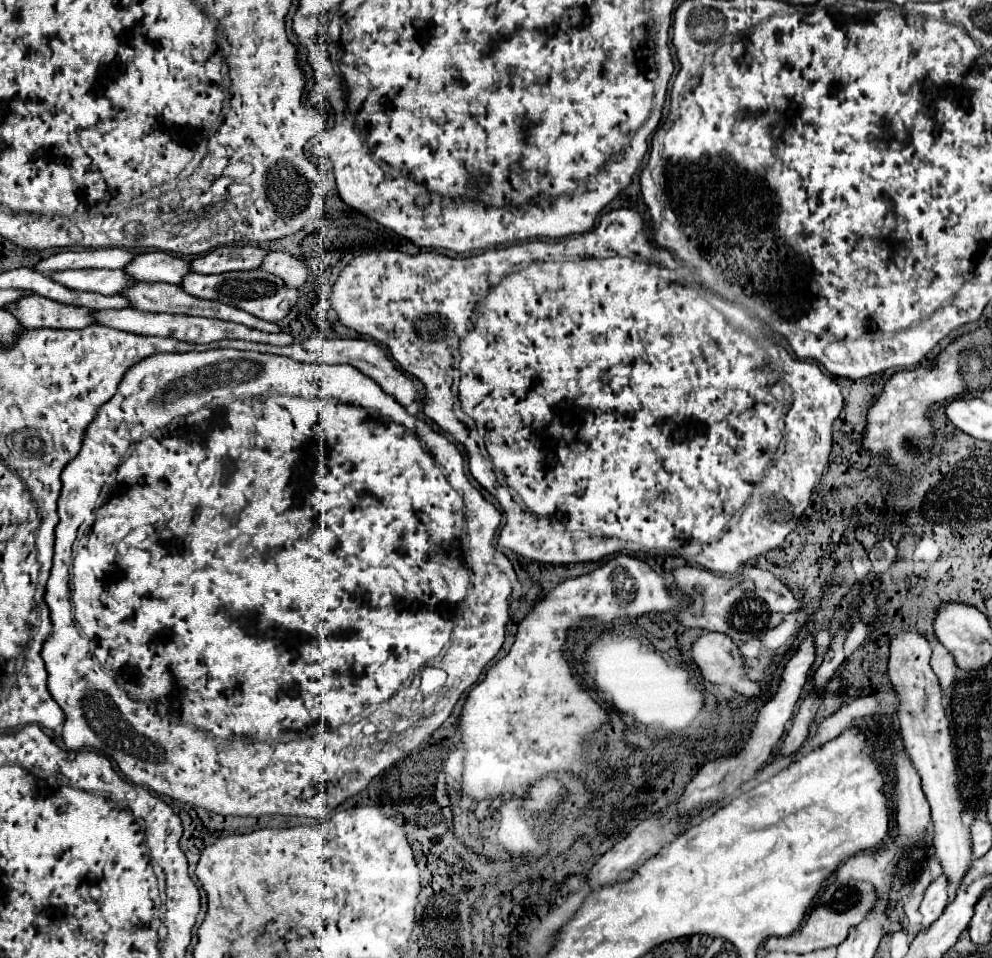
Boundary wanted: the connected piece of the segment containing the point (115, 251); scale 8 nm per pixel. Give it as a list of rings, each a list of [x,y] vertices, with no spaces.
[[[99,248],[99,250],[81,250],[81,252],[59,252],[45,260],[41,260],[35,270],[39,272],[55,272],[65,268],[123,268],[131,258],[133,252],[123,248]]]

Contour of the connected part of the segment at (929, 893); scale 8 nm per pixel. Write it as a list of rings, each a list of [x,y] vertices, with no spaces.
[[[939,876],[925,890],[923,902],[919,906],[919,912],[923,916],[923,928],[929,928],[943,914],[947,900],[949,900],[949,894],[947,894],[947,886],[945,886],[945,876]]]

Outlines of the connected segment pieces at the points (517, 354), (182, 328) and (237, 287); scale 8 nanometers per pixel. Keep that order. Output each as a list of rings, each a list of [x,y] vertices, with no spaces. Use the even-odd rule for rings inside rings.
[[[617,208],[603,214],[593,230],[579,234],[577,237],[567,237],[555,242],[536,239],[533,242],[513,244],[507,248],[489,248],[487,252],[469,258],[449,258],[437,252],[421,252],[411,256],[398,249],[380,248],[380,246],[371,248],[361,252],[361,256],[353,258],[339,272],[331,292],[327,292],[323,300],[329,304],[331,310],[335,310],[343,326],[355,330],[361,336],[369,336],[385,344],[391,352],[391,358],[407,374],[415,376],[425,384],[427,390],[423,398],[425,416],[437,422],[465,448],[469,456],[471,476],[491,496],[499,500],[499,504],[507,514],[505,528],[501,530],[497,540],[501,548],[513,550],[523,558],[537,560],[543,564],[597,562],[601,558],[611,557],[624,551],[625,553],[643,552],[651,556],[669,554],[669,556],[683,556],[685,560],[697,562],[699,566],[711,572],[735,574],[745,562],[761,554],[767,554],[769,550],[779,548],[785,536],[797,526],[805,508],[811,504],[811,494],[819,484],[823,470],[827,466],[827,458],[833,444],[833,422],[841,414],[843,396],[839,386],[829,376],[825,376],[815,362],[805,362],[805,360],[797,360],[795,356],[789,356],[783,346],[775,344],[773,338],[765,336],[759,320],[747,314],[743,320],[743,310],[733,310],[737,306],[729,306],[718,295],[702,286],[698,285],[696,288],[695,282],[701,281],[699,274],[693,272],[689,264],[681,258],[679,258],[679,268],[675,267],[676,262],[678,265],[678,258],[673,250],[663,246],[659,248],[653,246],[645,232],[643,218],[637,210]],[[707,294],[718,298],[717,308],[719,305],[720,307],[725,305],[723,312],[719,312],[711,302],[707,302],[705,298]],[[458,346],[461,352],[461,362],[459,362],[461,380],[459,380],[457,398],[461,402],[463,412],[475,420],[477,430],[483,436],[485,444],[481,442],[481,436],[471,436],[471,430],[463,422],[459,422],[453,412],[455,398],[451,392],[449,374],[451,374],[453,350],[457,350]],[[783,382],[787,382],[793,390],[793,404],[785,418],[785,434],[779,432],[779,418],[787,402]],[[494,466],[501,472],[501,476],[495,474]]]
[[[121,308],[121,310],[97,310],[93,312],[93,318],[97,324],[107,328],[117,328],[125,332],[133,332],[139,336],[171,336],[181,342],[191,344],[209,344],[215,340],[251,340],[251,342],[263,342],[263,344],[275,344],[275,346],[287,346],[293,342],[293,338],[285,332],[279,334],[267,334],[261,330],[249,330],[247,326],[237,326],[235,322],[225,320],[211,320],[211,318],[195,318],[195,316],[173,316],[173,314],[153,314],[153,312],[139,312],[135,308]]]
[[[245,270],[245,272],[225,272],[225,274],[185,274],[181,280],[181,288],[203,300],[217,300],[235,308],[241,308],[257,318],[263,318],[267,322],[277,322],[287,316],[291,306],[297,302],[297,290],[287,288],[281,278],[273,278],[273,274],[261,274],[261,270]]]

